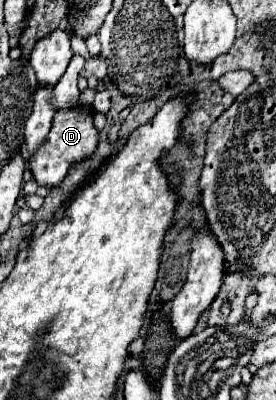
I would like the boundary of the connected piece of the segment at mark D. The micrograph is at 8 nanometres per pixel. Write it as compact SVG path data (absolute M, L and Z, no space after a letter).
M75 106L67 112L63 112L63 110L57 112L43 146L29 160L33 178L37 180L37 184L41 184L49 190L57 188L73 166L81 164L83 160L87 160L89 156L95 154L97 142L99 142L99 130L93 126L93 110L91 108Z

